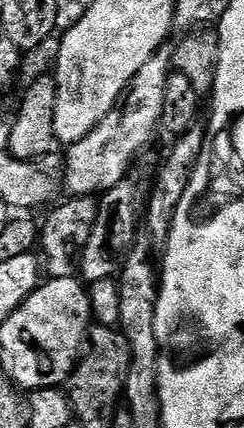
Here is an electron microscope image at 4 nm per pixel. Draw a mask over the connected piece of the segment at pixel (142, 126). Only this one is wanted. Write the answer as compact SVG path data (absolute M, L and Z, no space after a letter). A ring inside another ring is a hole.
M164 45L137 69L133 81L107 114L81 141L70 144L65 151L62 190L71 197L95 197L113 189L128 178L131 162L146 149L160 130L165 109L165 81L173 73L175 48Z

